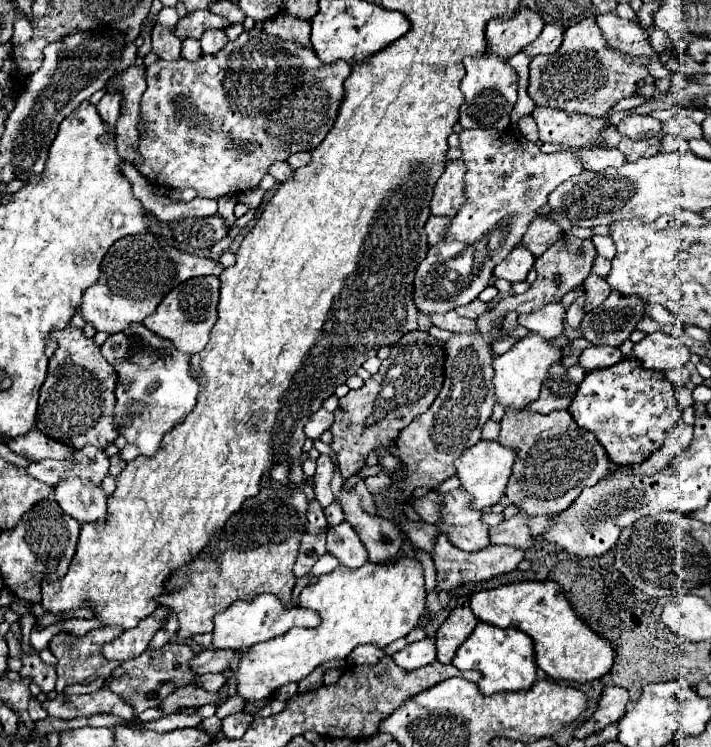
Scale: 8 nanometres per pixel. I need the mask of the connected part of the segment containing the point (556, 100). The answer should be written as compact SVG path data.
M596 18L582 20L574 26L568 26L564 32L564 42L560 50L552 56L536 56L530 62L530 86L528 94L536 106L550 106L564 112L578 112L602 118L606 116L622 98L630 98L636 92L636 84L648 76L648 60L644 56L626 56L618 50L610 50L604 40L600 28L596 26Z

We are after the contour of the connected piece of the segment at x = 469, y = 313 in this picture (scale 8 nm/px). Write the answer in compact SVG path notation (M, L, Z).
M476 298L472 304L456 308L456 312L458 312L460 316L466 316L466 318L478 318L478 316L482 316L484 312L490 312L490 304L484 304L484 302L480 302L480 300Z

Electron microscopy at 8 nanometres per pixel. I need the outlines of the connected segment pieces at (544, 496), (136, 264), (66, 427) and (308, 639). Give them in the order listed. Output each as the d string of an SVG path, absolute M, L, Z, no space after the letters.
M530 408L518 412L508 410L500 422L498 442L516 452L516 462L504 496L528 516L554 516L562 512L586 486L594 486L610 470L610 460L602 444L592 432L574 424L568 410L550 414L536 414Z
M150 232L124 236L124 240L116 240L116 244L112 244L112 248L106 252L100 264L98 282L92 284L82 296L80 314L96 328L96 332L124 332L132 324L144 322L146 316L156 312L162 298L184 280L206 274L220 276L222 270L224 268L220 262L170 248L162 238L156 238Z
M66 326L54 332L52 338L58 342L58 350L50 358L48 376L40 388L36 428L56 442L68 444L74 450L94 444L106 448L118 438L114 428L114 406L116 406L116 370L100 354L94 340L86 338L82 330Z
M408 540L404 554L392 564L378 566L366 562L360 568L338 566L334 576L320 576L316 584L306 586L300 594L300 608L318 612L320 626L314 630L298 628L298 632L286 632L284 636L272 638L272 642L252 646L238 662L236 692L244 700L264 700L280 686L300 682L322 662L344 660L360 644L386 648L416 626L418 616L424 612L424 600L424 570Z

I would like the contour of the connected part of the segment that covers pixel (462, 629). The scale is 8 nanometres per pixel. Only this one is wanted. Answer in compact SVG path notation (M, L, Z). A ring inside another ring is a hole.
M460 596L456 608L450 612L446 622L436 632L436 648L438 648L438 660L442 664L452 662L456 650L460 644L470 636L470 632L476 628L478 618L470 612L468 598Z

